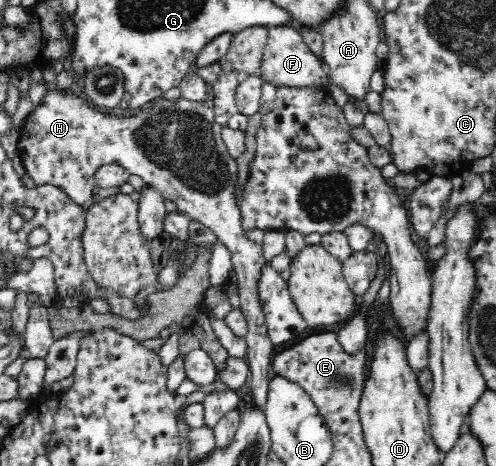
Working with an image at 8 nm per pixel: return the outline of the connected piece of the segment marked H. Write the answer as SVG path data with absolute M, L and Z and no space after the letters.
M55 89L47 90L44 96L44 100L42 100L42 104L40 104L40 106L36 106L34 110L28 114L28 118L26 118L26 124L24 125L25 126L22 128L22 130L20 130L21 138L17 144L17 153L21 157L25 172L36 184L39 185L50 183L54 186L61 186L62 189L66 191L66 194L69 194L70 197L74 199L74 201L84 204L93 195L92 188L95 185L95 178L93 174L95 173L95 170L102 165L117 163L124 167L130 175L138 175L145 183L150 183L152 186L154 186L154 188L158 189L166 200L172 200L172 202L175 202L180 212L185 212L192 220L201 222L204 226L207 226L215 234L217 240L220 240L220 242L222 242L222 244L224 244L224 246L230 250L230 254L232 254L232 266L238 275L239 295L241 302L240 308L242 309L242 312L244 313L244 316L247 319L249 325L249 330L245 337L249 348L247 351L247 356L244 359L248 362L250 371L252 372L252 376L250 376L250 391L252 402L254 406L260 406L264 409L267 402L269 386L268 369L271 367L272 352L274 352L275 345L271 342L271 339L268 335L267 321L264 316L264 309L262 309L262 299L260 299L260 287L258 287L258 284L260 284L262 268L264 268L268 262L266 257L264 257L263 245L252 240L248 240L245 237L245 230L242 228L241 210L238 206L236 206L235 198L233 195L233 184L237 179L237 162L228 154L228 151L223 145L223 140L221 137L222 127L220 127L220 124L216 123L215 116L213 115L213 107L206 105L206 101L192 102L180 97L178 100L172 100L172 102L170 102L169 100L164 100L161 97L155 99L152 102L152 105L148 108L136 111L130 116L127 115L116 117L111 116L110 114L104 114L99 110L96 110L93 105L90 105L90 103L88 103L86 100L83 100L74 93Z

